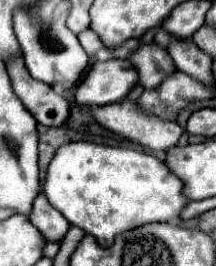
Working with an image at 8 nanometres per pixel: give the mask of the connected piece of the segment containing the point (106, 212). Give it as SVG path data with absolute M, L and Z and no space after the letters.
M73 142L57 150L55 158L49 164L43 192L47 200L73 226L79 226L87 234L95 236L101 246L111 246L115 236L121 232L127 232L129 228L137 228L153 222L179 222L179 214L189 202L189 198L183 194L183 182L173 172L169 172L165 162L145 152L101 146L91 142Z

